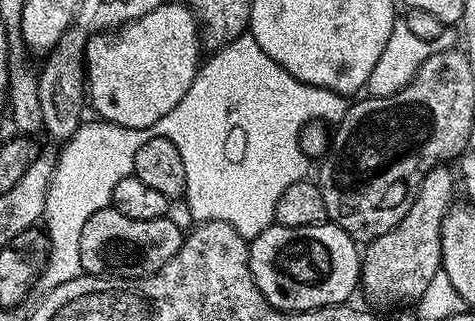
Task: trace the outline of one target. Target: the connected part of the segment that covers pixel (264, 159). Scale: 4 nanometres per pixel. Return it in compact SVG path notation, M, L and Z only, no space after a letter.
M248 34L229 40L210 56L213 57L210 60L208 57L198 67L187 94L179 98L179 106L175 106L171 114L163 114L163 118L159 118L152 128L124 128L118 124L108 124L100 118L86 119L72 138L60 145L61 153L58 151L55 156L57 165L53 177L49 179L45 202L43 228L47 233L49 251L41 275L37 278L38 289L48 290L82 275L79 238L83 238L87 218L110 207L115 185L133 175L133 159L139 146L156 136L175 142L175 150L179 150L179 158L183 158L183 170L187 174L183 200L189 203L189 212L194 216L194 221L225 222L246 238L263 234L263 230L274 223L273 207L275 202L279 202L279 194L283 194L287 186L306 179L308 173L305 171L309 164L301 149L301 131L312 120L340 122L349 109L350 101L337 92L299 82L299 78L287 74L287 70L283 70L275 58L267 58L259 42Z

